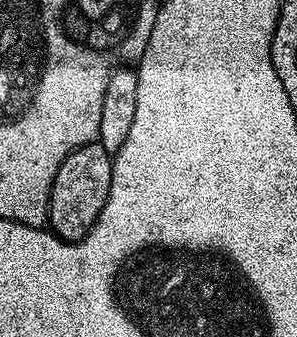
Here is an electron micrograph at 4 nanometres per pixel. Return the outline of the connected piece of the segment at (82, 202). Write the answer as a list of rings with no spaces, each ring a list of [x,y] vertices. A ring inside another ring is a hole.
[[[99,143],[84,145],[67,159],[55,171],[55,183],[51,187],[49,200],[48,228],[63,241],[81,241],[93,229],[99,219],[99,211],[103,211],[103,203],[107,203],[107,195],[111,191],[111,171],[114,154],[108,153]]]

